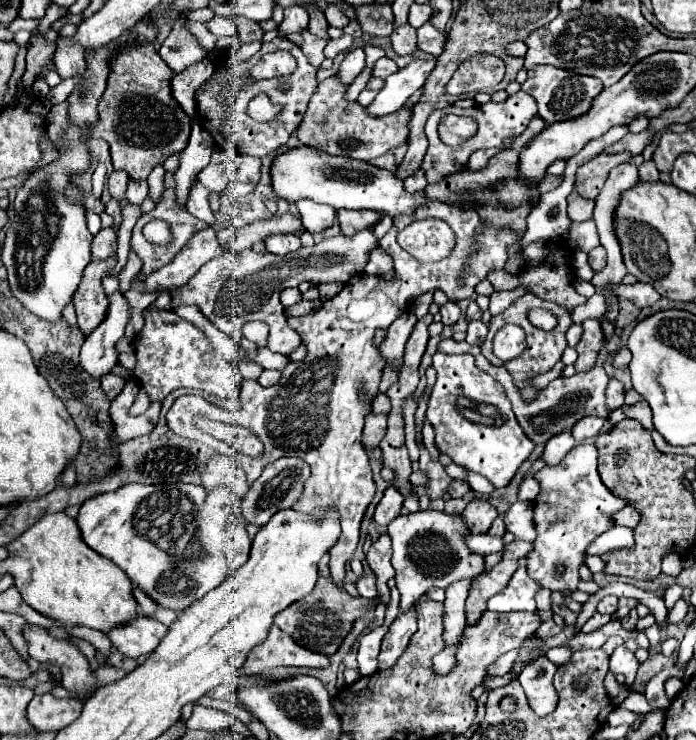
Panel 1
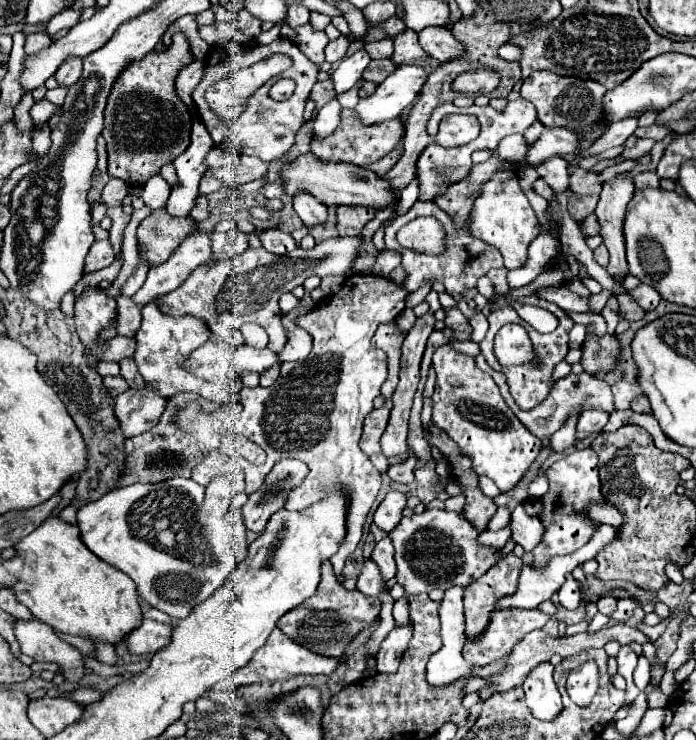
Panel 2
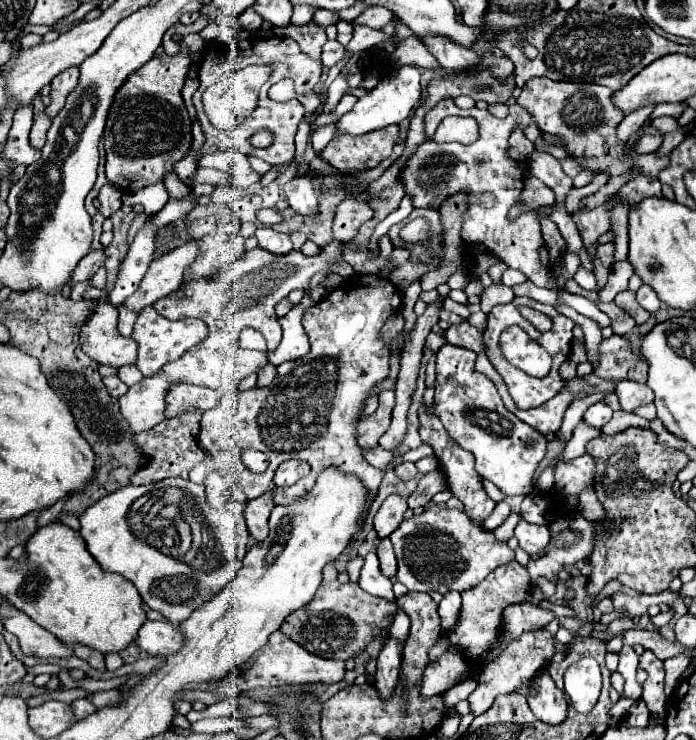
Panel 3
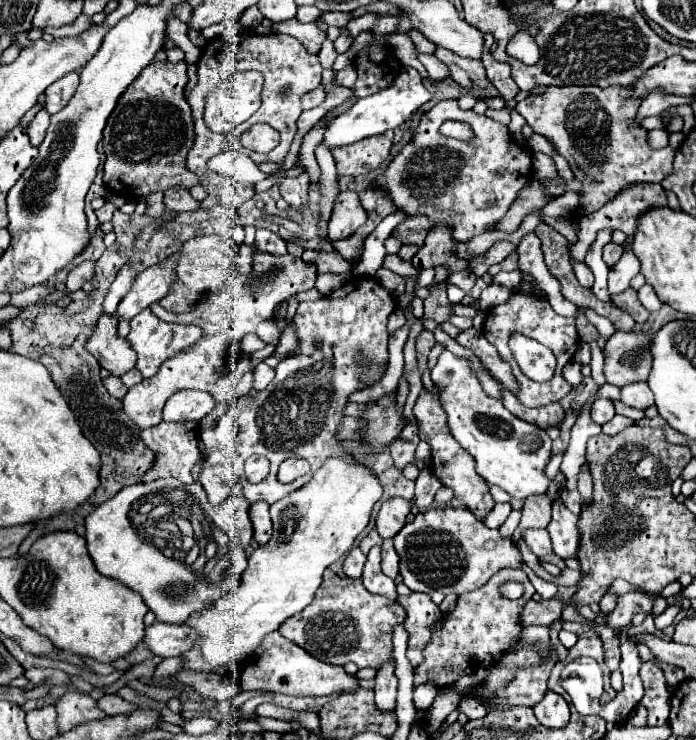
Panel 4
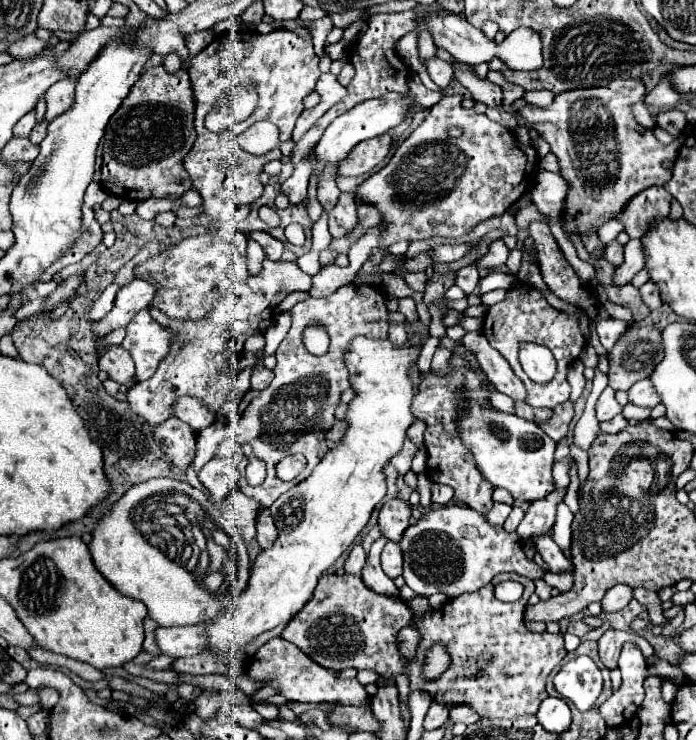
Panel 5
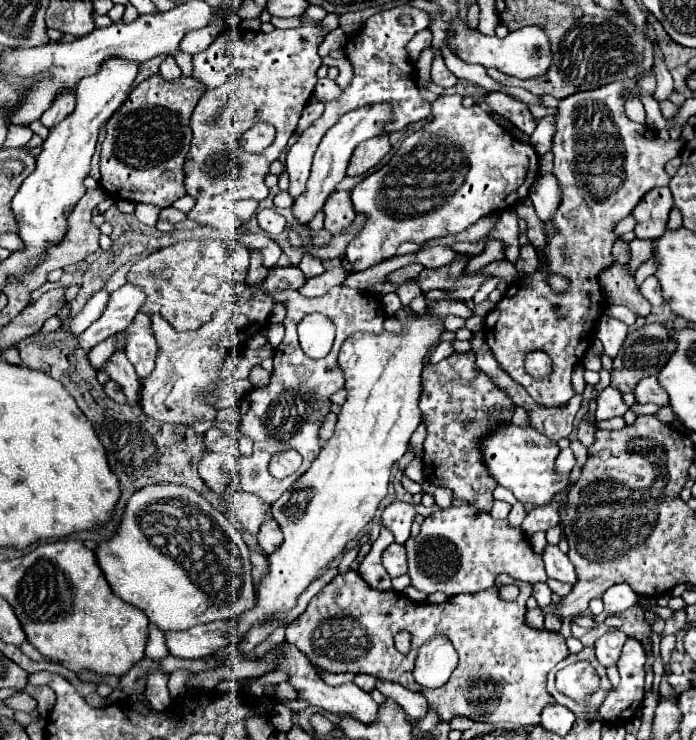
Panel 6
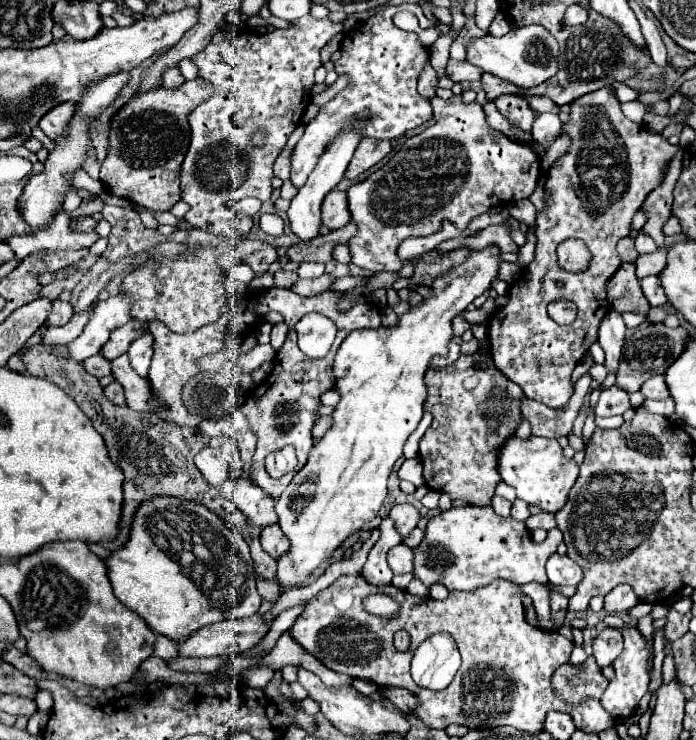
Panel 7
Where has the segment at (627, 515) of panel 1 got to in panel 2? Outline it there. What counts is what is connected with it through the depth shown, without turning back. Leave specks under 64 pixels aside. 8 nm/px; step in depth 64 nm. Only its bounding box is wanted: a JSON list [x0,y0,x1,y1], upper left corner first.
[588,504,624,528]

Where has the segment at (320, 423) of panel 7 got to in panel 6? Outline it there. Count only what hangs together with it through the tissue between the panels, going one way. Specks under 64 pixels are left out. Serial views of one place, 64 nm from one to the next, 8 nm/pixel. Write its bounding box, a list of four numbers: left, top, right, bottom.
[320,412,336,444]

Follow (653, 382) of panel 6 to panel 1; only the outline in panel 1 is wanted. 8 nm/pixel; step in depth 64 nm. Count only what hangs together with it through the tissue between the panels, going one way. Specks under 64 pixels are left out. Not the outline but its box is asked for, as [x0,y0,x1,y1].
[606,378,626,410]

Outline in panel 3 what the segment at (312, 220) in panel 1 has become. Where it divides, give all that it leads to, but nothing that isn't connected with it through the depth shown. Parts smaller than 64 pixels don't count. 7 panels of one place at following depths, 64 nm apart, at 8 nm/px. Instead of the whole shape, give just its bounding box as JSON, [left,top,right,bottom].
[284,178,318,216]

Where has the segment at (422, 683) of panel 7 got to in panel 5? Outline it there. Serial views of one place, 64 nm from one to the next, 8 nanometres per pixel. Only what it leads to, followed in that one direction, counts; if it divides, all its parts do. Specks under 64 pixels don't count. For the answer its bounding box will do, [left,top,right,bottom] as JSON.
[422,644,450,680]

